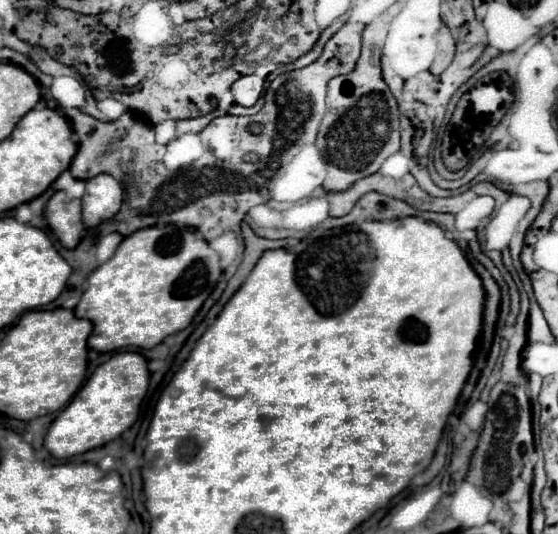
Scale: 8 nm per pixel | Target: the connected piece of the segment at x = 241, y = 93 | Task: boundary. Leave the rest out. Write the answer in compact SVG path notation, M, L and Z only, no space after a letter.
M245 75L241 79L237 79L231 87L231 93L233 93L233 99L235 103L243 105L243 107L251 107L259 101L261 93L263 93L263 79L257 77L257 75Z

